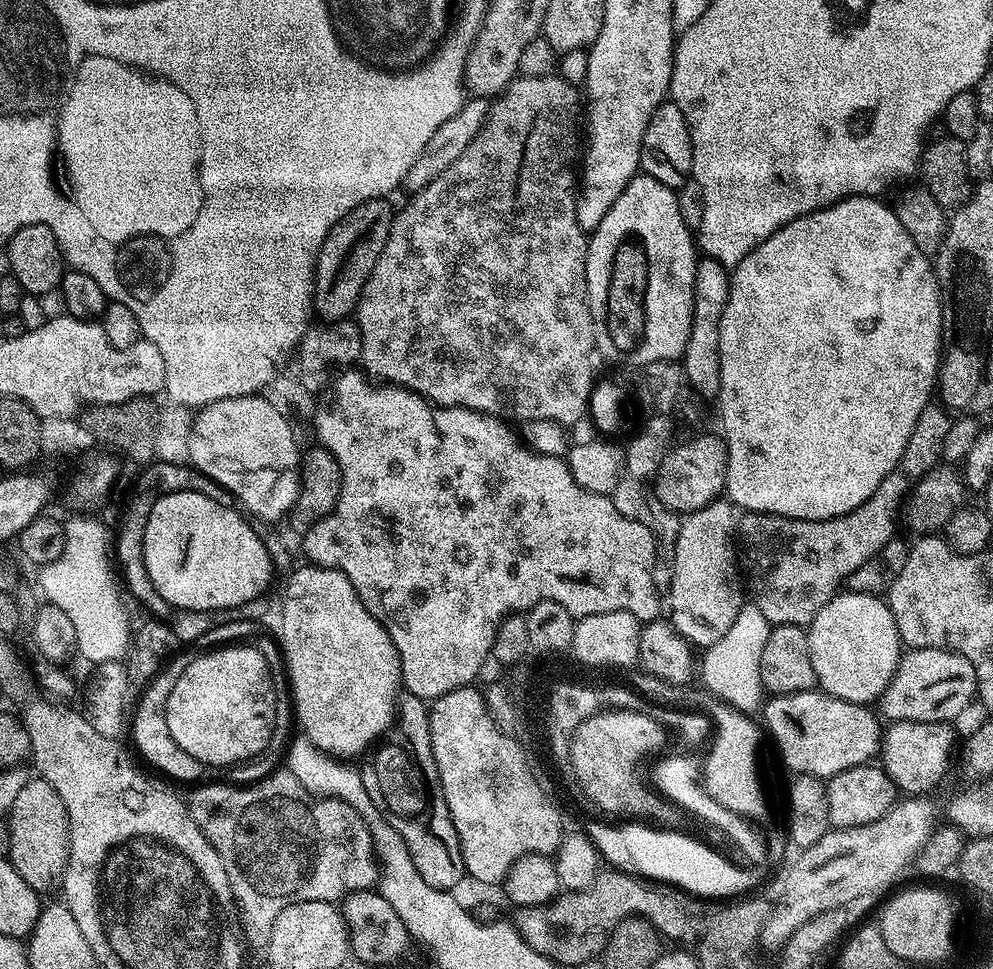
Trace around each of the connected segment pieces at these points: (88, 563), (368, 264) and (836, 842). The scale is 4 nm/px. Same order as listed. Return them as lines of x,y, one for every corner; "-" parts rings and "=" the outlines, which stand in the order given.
76,516
73,520
65,519
63,521
64,533
66,534
66,546
62,550
62,554
58,554
58,558
54,558
54,562
43,565
39,569
40,572
40,588
44,591
44,600
49,604
53,604
57,608
63,611
71,619
71,623
74,626
75,637
77,638
76,642
76,652
79,655
84,655
86,659
92,660
93,665
100,663
108,662
110,660
123,661
127,657
128,649
130,647
130,628
128,632
128,616
124,613
124,604
120,601
120,592
116,589
116,580
112,577
112,564
108,561
108,552
110,556
110,549
113,547
114,539
108,533
108,528
100,520
91,520
88,516
=
387,199
367,200
350,214
346,214
326,234
320,253
316,259
316,283
314,285
314,308
320,312
325,321
343,320
351,317
364,294
364,284
368,275
374,270
386,238
390,234
394,208
388,205
=
901,799
882,818
866,826
829,830
814,846
803,849
784,876
780,897
771,905
768,921
760,931
759,947
783,948
802,922
810,922
826,910
844,908
860,896
886,887
907,864
909,867
934,829
932,808
924,800

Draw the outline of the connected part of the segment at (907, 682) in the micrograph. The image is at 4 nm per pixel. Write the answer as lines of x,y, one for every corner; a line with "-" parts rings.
914,648
901,655
894,670
894,678
890,678
890,686
886,686
886,690
880,695
878,712
888,722
905,720
947,724
955,721
955,716
962,715
967,710
968,703
974,700
976,695
976,671
974,666
970,666
970,662
966,662
964,656
946,648

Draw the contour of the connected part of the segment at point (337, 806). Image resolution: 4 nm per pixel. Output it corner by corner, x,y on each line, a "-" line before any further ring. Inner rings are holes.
277,770
258,784
249,784
247,786
237,786
231,782
224,784
208,784
196,786
192,792
192,797
187,797
188,813
192,816
192,821
200,828
201,834
208,839
208,844
214,846
218,858
222,858
222,866
226,868
226,878
232,891
235,911
240,911
240,924
242,936
245,941
248,940
254,947
263,949
270,938
270,930
278,918
278,914
286,906
306,902
307,900
326,900
329,902
343,901
344,897
350,892
363,892
371,889
378,878
378,862
374,857
372,847
372,836
368,833
368,828
364,824
364,819
348,804
341,800
329,800
327,798
316,799
311,796
307,788
304,788
287,770

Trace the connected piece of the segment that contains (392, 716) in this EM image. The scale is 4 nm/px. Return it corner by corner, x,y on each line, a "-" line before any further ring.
307,567
308,568
298,569
297,572
289,578
288,585
284,588
284,605
280,608
280,648
284,651
284,660
288,663
288,676
292,679
290,700
294,705
294,716
297,721
300,719
299,731
307,736
310,742
314,742
314,746
318,746
321,751
327,753
328,756
333,758
356,756
359,752
366,751
368,747
371,749
373,745
381,739
379,736
382,735
384,731
385,735
385,733
393,727
394,721
397,719
398,697
402,692
398,650
394,646
390,634
386,634
386,630
374,618
374,614
370,614
366,610
366,606
362,606
362,602
354,590
354,586
350,586
350,578
346,578
346,574
342,574
333,568

